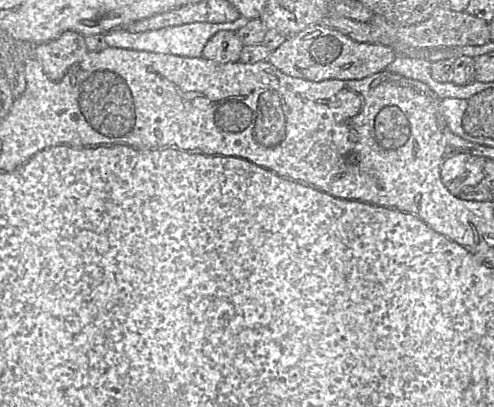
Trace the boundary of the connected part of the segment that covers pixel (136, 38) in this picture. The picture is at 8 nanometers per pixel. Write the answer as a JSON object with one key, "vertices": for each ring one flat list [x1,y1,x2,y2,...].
{"vertices":[[239,16,233,22,207,23,194,22,179,26,168,26,158,30,144,32,130,32,125,28,117,28,104,34,105,42,109,47,144,50,154,53,173,54,182,57,200,57,207,41,218,31,238,31,246,25,248,19]]}

